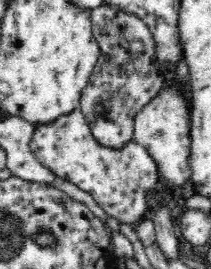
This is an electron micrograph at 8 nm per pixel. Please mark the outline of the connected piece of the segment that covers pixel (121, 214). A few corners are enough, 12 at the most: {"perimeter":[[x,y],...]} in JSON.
{"perimeter":[[80,107],[35,125],[52,174],[135,227],[157,164],[131,140],[99,147]]}

